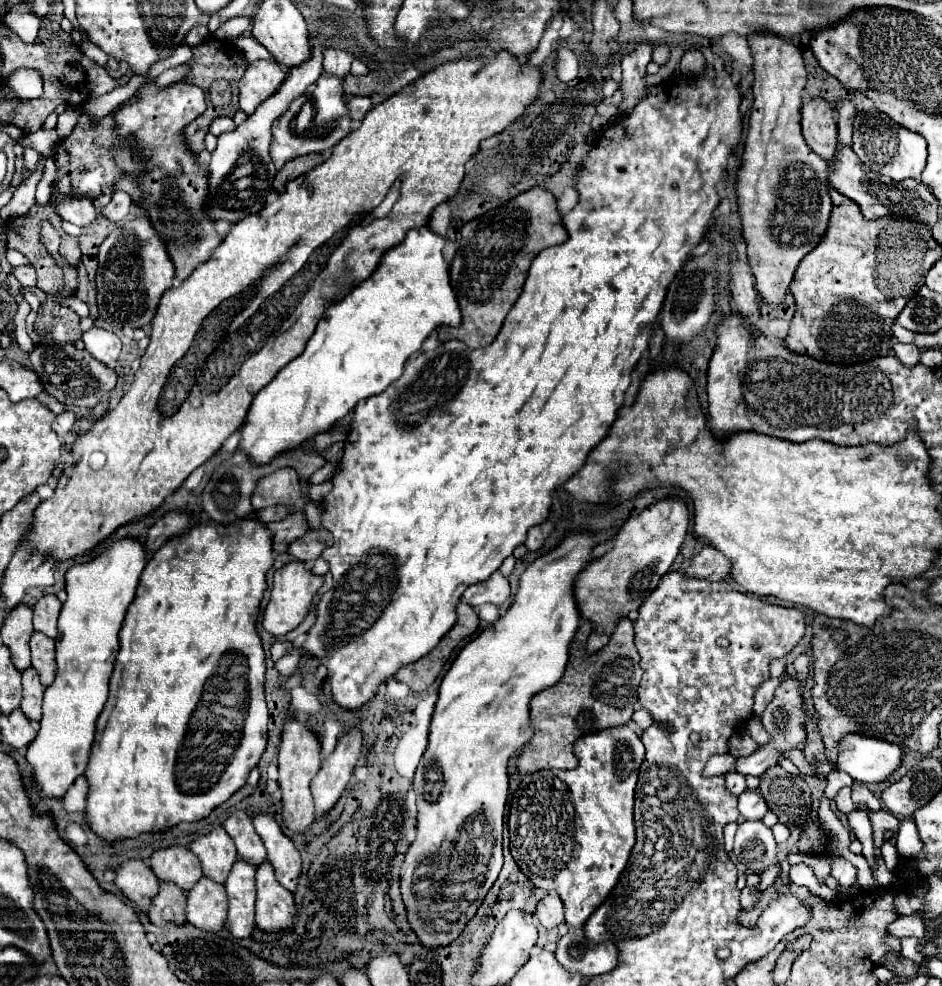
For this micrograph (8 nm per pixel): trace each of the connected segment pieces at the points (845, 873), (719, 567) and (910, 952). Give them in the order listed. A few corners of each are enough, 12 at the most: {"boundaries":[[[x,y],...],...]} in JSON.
{"boundaries":[[[835,860],[833,878],[849,888],[857,868],[845,860]],[[705,544],[687,576],[723,580],[731,560]],[[915,937],[901,939],[901,954],[915,963],[922,963],[925,955],[917,951]]]}

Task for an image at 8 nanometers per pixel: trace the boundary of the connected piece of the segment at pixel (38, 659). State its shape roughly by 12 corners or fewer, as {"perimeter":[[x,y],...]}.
{"perimeter":[[33,632],[31,660],[49,686],[55,678],[55,640]]}

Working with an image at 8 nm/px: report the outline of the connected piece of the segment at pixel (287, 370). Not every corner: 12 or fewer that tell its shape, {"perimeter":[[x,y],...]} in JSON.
{"perimeter":[[407,232],[251,402],[257,464],[461,324],[447,238]]}

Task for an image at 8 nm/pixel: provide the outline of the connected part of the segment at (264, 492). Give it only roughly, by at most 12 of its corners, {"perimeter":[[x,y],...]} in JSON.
{"perimeter":[[281,468],[259,480],[255,510],[285,502],[303,510],[297,472]]}

